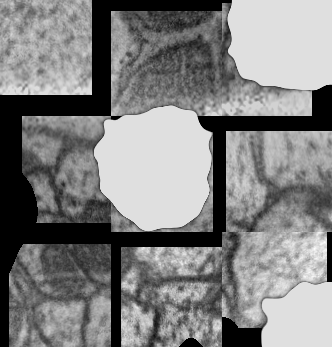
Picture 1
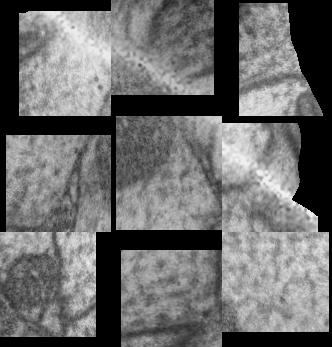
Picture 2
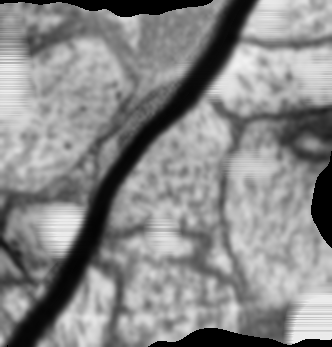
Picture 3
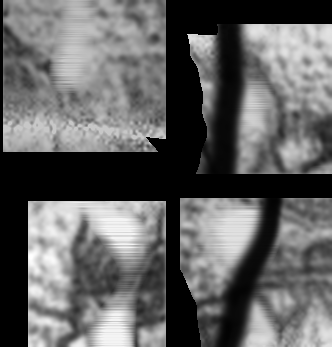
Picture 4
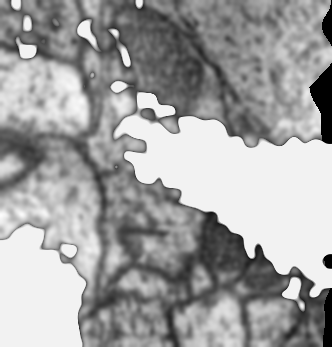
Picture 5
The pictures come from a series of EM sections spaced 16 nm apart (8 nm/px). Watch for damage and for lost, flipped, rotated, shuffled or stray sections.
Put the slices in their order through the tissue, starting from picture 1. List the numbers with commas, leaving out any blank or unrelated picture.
1, 5, 3, 2, 4

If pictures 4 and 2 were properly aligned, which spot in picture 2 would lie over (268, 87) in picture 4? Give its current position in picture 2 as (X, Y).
(221, 283)

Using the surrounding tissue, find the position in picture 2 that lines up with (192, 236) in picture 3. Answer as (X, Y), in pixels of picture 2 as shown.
(176, 328)

